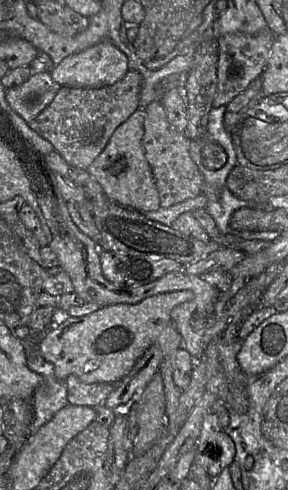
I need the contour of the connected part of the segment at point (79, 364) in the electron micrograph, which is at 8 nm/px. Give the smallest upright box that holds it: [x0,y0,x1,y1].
[40,291,194,418]

